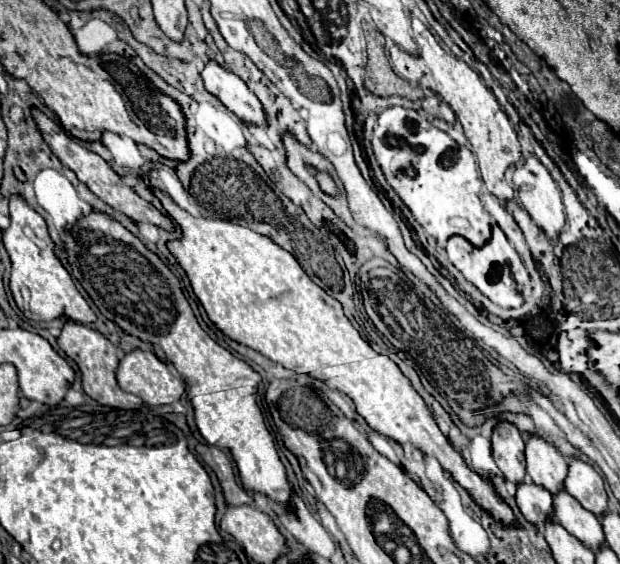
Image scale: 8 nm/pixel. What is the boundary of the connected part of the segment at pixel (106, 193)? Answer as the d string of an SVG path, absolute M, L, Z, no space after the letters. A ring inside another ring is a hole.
M32 107L32 117L34 117L34 121L36 121L36 125L38 125L40 133L42 133L42 139L48 143L48 147L52 149L52 153L60 159L60 163L62 163L64 167L68 167L70 171L74 171L76 177L78 177L84 185L88 185L88 189L90 189L96 197L100 197L104 203L108 203L110 207L122 211L124 215L128 215L128 217L134 219L134 221L146 221L146 223L158 225L158 227L168 229L168 231L174 229L174 227L172 227L172 221L170 221L166 215L162 215L152 203L148 203L148 201L144 201L140 195L136 195L136 193L120 179L120 175L112 171L112 167L110 167L100 155L88 151L88 149L82 147L78 141L74 141L72 137L68 137L68 133L62 131L62 127L58 127L52 119L48 119L40 109Z

